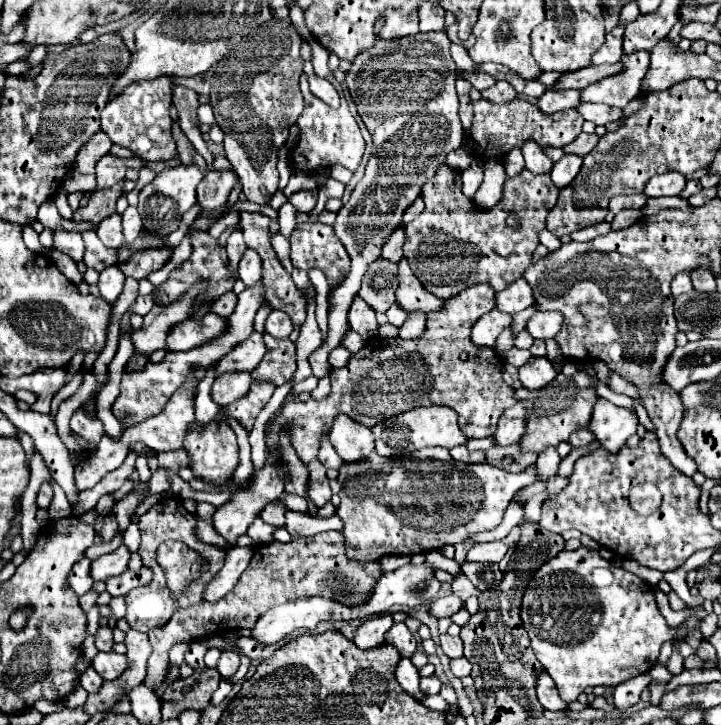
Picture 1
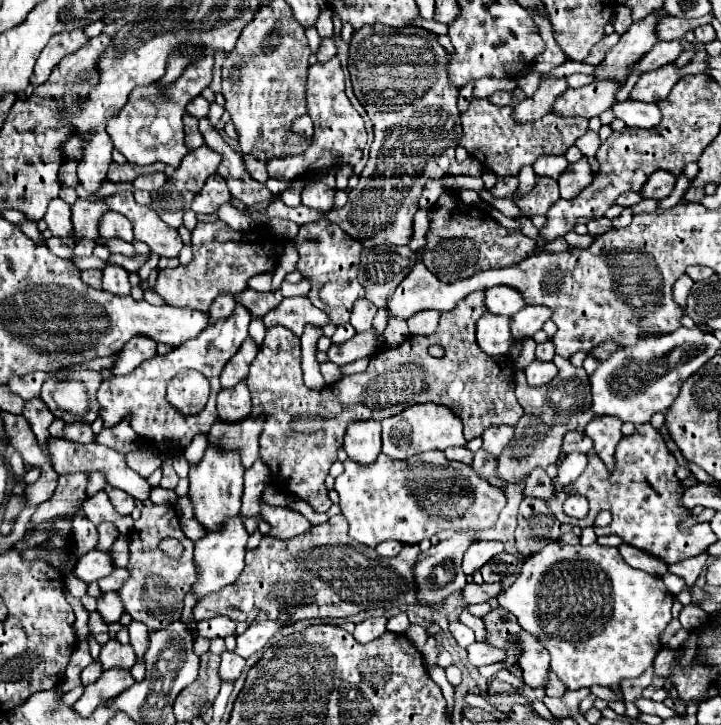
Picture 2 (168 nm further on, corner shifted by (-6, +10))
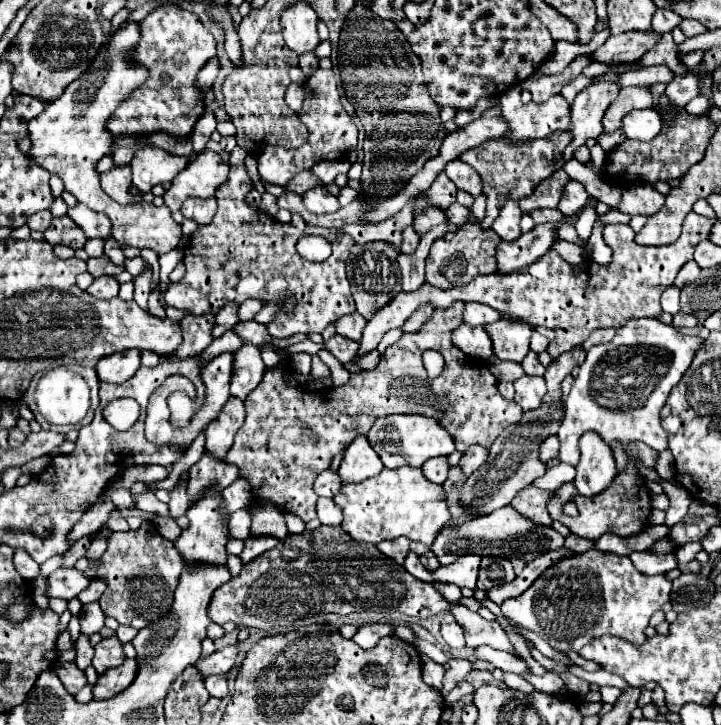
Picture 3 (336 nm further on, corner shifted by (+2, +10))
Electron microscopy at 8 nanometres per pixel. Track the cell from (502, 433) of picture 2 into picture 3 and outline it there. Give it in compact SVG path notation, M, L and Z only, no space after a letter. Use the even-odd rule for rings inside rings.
M471 445L467 451L465 451L465 455L461 457L461 469L465 471L465 475L471 475L475 469L479 469L483 463L485 463L485 459L487 459L487 455L489 455L489 451L483 447L483 445Z

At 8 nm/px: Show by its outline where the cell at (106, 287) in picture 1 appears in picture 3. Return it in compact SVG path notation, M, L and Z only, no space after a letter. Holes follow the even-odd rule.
M101 275L97 277L91 287L87 289L89 295L97 297L97 299L111 299L111 297L117 297L119 293L119 281L115 277L109 277L109 275Z

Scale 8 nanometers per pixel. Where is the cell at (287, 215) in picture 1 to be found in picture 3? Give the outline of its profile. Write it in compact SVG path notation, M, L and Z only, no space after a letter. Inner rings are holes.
M227 331L227 333L223 333L221 337L213 339L213 343L211 343L203 353L199 353L199 357L205 359L205 361L211 361L213 357L217 357L217 355L223 353L223 351L233 351L233 353L235 353L241 345L243 345L241 337L239 337L235 331Z

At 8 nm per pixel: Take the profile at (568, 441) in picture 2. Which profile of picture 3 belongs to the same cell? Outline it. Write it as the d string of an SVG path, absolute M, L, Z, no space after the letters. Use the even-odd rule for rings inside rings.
M557 435L547 437L541 445L541 459L549 461L549 459L555 459L557 455L559 455L559 437Z

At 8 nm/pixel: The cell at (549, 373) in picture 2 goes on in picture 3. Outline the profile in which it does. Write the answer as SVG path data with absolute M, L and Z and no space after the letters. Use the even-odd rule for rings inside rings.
M523 375L521 379L515 381L515 401L527 411L527 409L537 409L543 401L543 395L547 393L547 385L543 377L533 377L533 375Z

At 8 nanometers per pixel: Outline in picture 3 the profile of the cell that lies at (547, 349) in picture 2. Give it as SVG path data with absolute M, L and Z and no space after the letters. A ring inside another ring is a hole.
M529 351L521 365L527 375L543 375L545 373L545 367L539 363L539 353L535 353L535 351Z

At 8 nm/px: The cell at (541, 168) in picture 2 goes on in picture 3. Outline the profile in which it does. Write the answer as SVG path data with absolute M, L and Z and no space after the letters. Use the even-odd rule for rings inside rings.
M559 169L555 171L551 177L547 177L545 181L541 181L531 195L523 197L519 201L519 207L523 213L529 213L531 209L537 209L537 207L549 207L549 209L555 209L557 207L557 201L561 197L561 189L565 187L565 181L569 181L569 175Z

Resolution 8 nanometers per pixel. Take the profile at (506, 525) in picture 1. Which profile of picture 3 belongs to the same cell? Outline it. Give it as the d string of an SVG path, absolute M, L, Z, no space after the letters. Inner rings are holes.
M560 463L557 466L548 468L544 476L539 477L537 481L531 483L531 487L543 489L543 491L555 491L557 487L561 487L563 484L573 481L575 476L576 470L573 466Z

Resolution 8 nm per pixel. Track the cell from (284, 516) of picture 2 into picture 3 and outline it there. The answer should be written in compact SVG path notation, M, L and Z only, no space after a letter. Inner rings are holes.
M261 535L261 537L249 537L249 539L245 539L245 549L241 553L243 563L251 561L253 557L257 557L261 553L265 553L267 549L273 549L277 543L279 543L279 539L273 537L273 535Z

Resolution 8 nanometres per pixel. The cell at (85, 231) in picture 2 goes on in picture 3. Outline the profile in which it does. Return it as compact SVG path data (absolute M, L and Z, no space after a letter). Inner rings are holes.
M63 215L57 217L53 225L45 231L45 241L51 245L69 245L73 249L79 249L85 245L87 237L67 215Z

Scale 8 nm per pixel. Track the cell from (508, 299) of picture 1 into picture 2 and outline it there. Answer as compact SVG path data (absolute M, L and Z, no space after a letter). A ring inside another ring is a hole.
M499 285L499 287L485 291L485 307L493 315L509 317L509 315L517 313L519 309L523 309L525 301L521 299L521 295L515 289Z

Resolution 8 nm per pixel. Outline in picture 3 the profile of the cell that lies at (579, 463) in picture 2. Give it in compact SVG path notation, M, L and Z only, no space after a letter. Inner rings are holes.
M629 319L621 329L617 329L615 337L609 343L595 345L587 351L587 359L583 361L579 375L575 379L575 385L571 387L565 419L559 427L559 461L577 467L579 461L579 447L577 441L585 431L597 431L601 437L605 437L607 443L611 441L623 441L623 447L627 449L629 441L643 441L649 447L657 451L667 449L667 433L659 425L659 411L667 401L669 391L681 381L685 371L689 369L695 353L701 349L703 339L695 335L683 335L673 325L661 323L659 319Z

